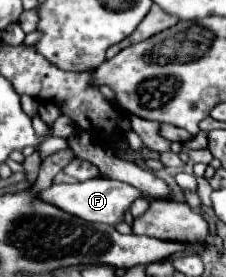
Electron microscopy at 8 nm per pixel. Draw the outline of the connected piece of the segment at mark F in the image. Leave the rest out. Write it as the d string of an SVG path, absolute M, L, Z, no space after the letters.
M93 178L93 180L85 180L85 182L75 182L75 184L53 184L41 196L45 202L49 202L73 216L83 218L85 222L103 222L109 226L121 224L125 220L125 212L133 206L133 202L137 198L145 198L149 202L155 200L131 184L111 180L111 178Z

